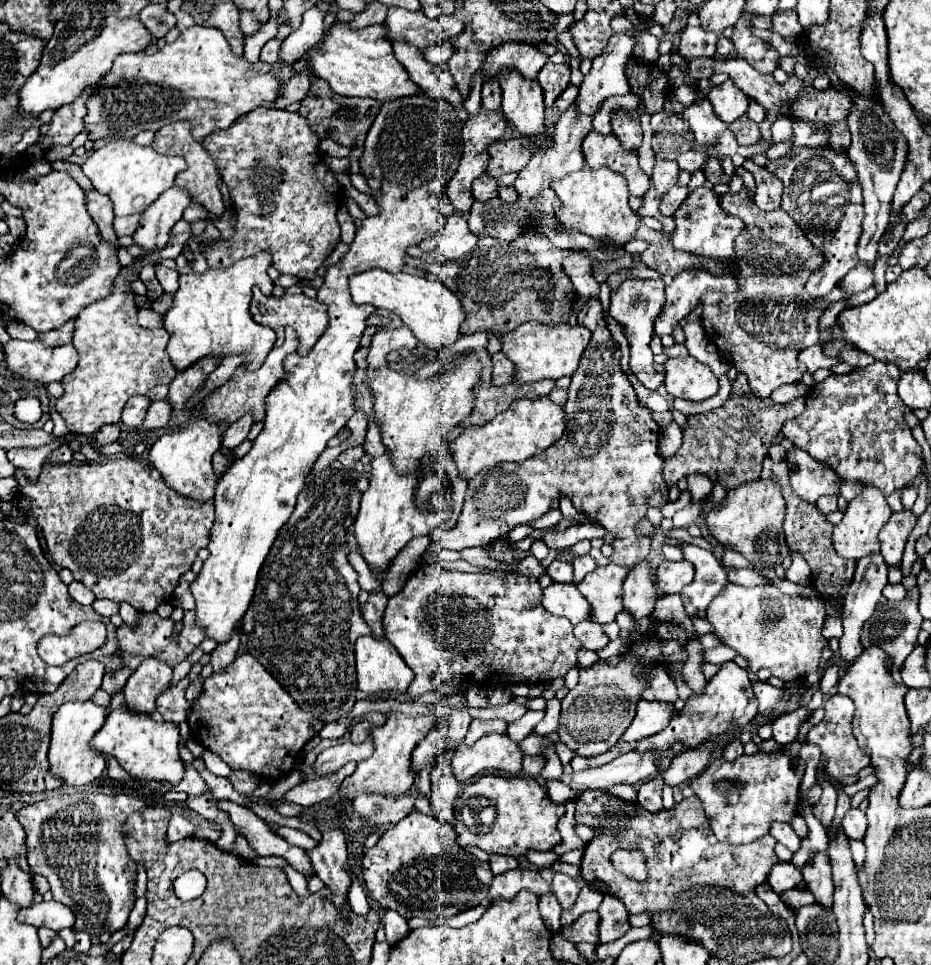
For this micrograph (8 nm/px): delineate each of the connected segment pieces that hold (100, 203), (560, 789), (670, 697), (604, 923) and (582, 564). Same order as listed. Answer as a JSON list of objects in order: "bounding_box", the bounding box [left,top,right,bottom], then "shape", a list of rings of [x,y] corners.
[{"bounding_box":[85,189,117,245],"shape":[[[87,189],[85,191],[85,199],[87,199],[87,203],[85,203],[87,211],[93,217],[93,221],[97,223],[97,227],[101,229],[101,235],[107,241],[117,245],[117,235],[113,231],[113,217],[115,215],[113,215],[113,209],[111,209],[109,197],[101,195],[97,189]]]},{"bounding_box":[547,779,577,803],"shape":[[[549,779],[547,781],[547,795],[555,803],[565,803],[567,799],[577,799],[577,791],[573,791],[569,785],[561,783],[559,779]]]},{"bounding_box":[641,669,679,703],"shape":[[[655,669],[653,671],[653,679],[651,679],[651,685],[647,691],[643,691],[641,695],[645,701],[653,701],[653,699],[661,699],[661,701],[669,701],[669,703],[675,703],[679,699],[677,695],[677,689],[671,681],[671,677],[667,675],[665,669]]]},{"bounding_box":[597,895,631,943],"shape":[[[605,895],[597,913],[599,913],[599,943],[613,943],[631,929],[629,911],[617,897]]]},{"bounding_box":[573,555,597,581],"shape":[[[583,555],[583,557],[577,557],[573,561],[573,567],[575,567],[575,579],[573,581],[581,581],[583,575],[587,575],[589,571],[593,571],[597,567],[597,561],[591,555]]]}]

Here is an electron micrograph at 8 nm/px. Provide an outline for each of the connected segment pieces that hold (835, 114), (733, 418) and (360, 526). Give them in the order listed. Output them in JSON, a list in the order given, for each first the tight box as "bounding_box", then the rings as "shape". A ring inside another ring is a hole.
[{"bounding_box":[711,57,853,157],"shape":[[[731,57],[731,59],[723,59],[723,61],[711,61],[711,75],[715,75],[715,73],[727,73],[731,77],[731,81],[745,95],[753,97],[757,103],[761,103],[767,109],[767,117],[759,123],[763,143],[757,143],[751,149],[739,149],[739,155],[753,157],[757,153],[765,153],[767,145],[771,143],[771,123],[777,117],[791,117],[791,115],[799,117],[799,119],[815,121],[819,125],[829,125],[831,127],[831,137],[829,137],[831,147],[849,147],[851,145],[851,133],[847,129],[847,115],[849,115],[849,107],[853,107],[853,103],[851,103],[853,95],[849,95],[849,91],[841,91],[833,85],[825,91],[819,91],[813,85],[803,83],[797,75],[791,75],[785,83],[775,83],[773,75],[763,75],[763,73],[755,71],[749,63],[745,63],[745,59],[739,59],[739,57]]]},{"bounding_box":[663,375,805,489],"shape":[[[737,375],[733,381],[731,397],[713,411],[689,415],[683,427],[683,445],[679,451],[665,461],[663,473],[667,485],[677,485],[687,473],[703,473],[713,483],[725,485],[727,489],[739,487],[745,481],[753,481],[761,473],[763,455],[777,439],[781,425],[803,413],[805,397],[797,397],[787,403],[775,403],[773,399],[757,399],[747,385],[745,375]]]},{"bounding_box":[353,427,467,569],"shape":[[[455,427],[441,443],[439,447],[439,453],[437,455],[425,455],[421,459],[421,463],[417,465],[417,469],[413,473],[399,473],[393,465],[393,457],[389,457],[389,451],[385,451],[385,455],[381,457],[375,457],[371,463],[369,463],[369,489],[361,495],[361,509],[359,509],[359,515],[353,523],[353,533],[355,533],[355,539],[361,547],[361,555],[363,559],[369,563],[369,567],[373,569],[387,569],[389,563],[393,561],[393,557],[417,535],[429,535],[435,527],[441,527],[441,525],[455,525],[457,523],[457,517],[461,513],[461,507],[463,507],[463,497],[465,497],[465,491],[467,491],[467,481],[461,479],[457,475],[457,467],[453,467],[453,457],[449,457],[449,443],[461,435],[463,427]]]}]

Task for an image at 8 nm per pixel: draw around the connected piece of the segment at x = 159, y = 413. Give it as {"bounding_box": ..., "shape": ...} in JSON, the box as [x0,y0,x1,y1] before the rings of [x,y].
{"bounding_box":[139,399,173,431],"shape":[[[161,399],[161,401],[153,401],[149,411],[147,411],[147,417],[143,421],[143,425],[139,425],[141,431],[149,431],[149,429],[161,429],[169,423],[171,419],[171,413],[173,413],[173,407],[167,399]]]}

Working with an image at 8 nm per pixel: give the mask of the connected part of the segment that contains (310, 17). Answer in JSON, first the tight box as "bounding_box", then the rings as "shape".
{"bounding_box":[281,5,325,65],"shape":[[[313,5],[309,11],[305,11],[303,19],[301,19],[301,27],[295,29],[281,45],[281,63],[289,63],[293,65],[295,61],[301,59],[301,55],[305,51],[309,51],[313,45],[317,45],[317,41],[323,35],[323,27],[325,27],[325,11],[321,11],[317,5]]]}

